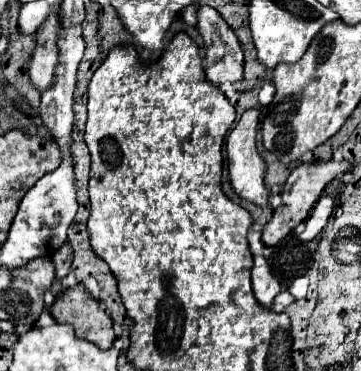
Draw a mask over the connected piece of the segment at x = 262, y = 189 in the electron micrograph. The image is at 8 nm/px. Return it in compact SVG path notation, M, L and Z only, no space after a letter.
M252 108L246 110L240 118L240 122L236 124L236 128L230 132L226 148L228 148L228 158L230 158L230 184L234 188L234 192L244 198L246 202L252 202L260 208L268 206L268 188L264 184L264 176L266 176L266 162L260 156L258 148L256 148L256 132L258 132L258 118L260 118L260 110Z

